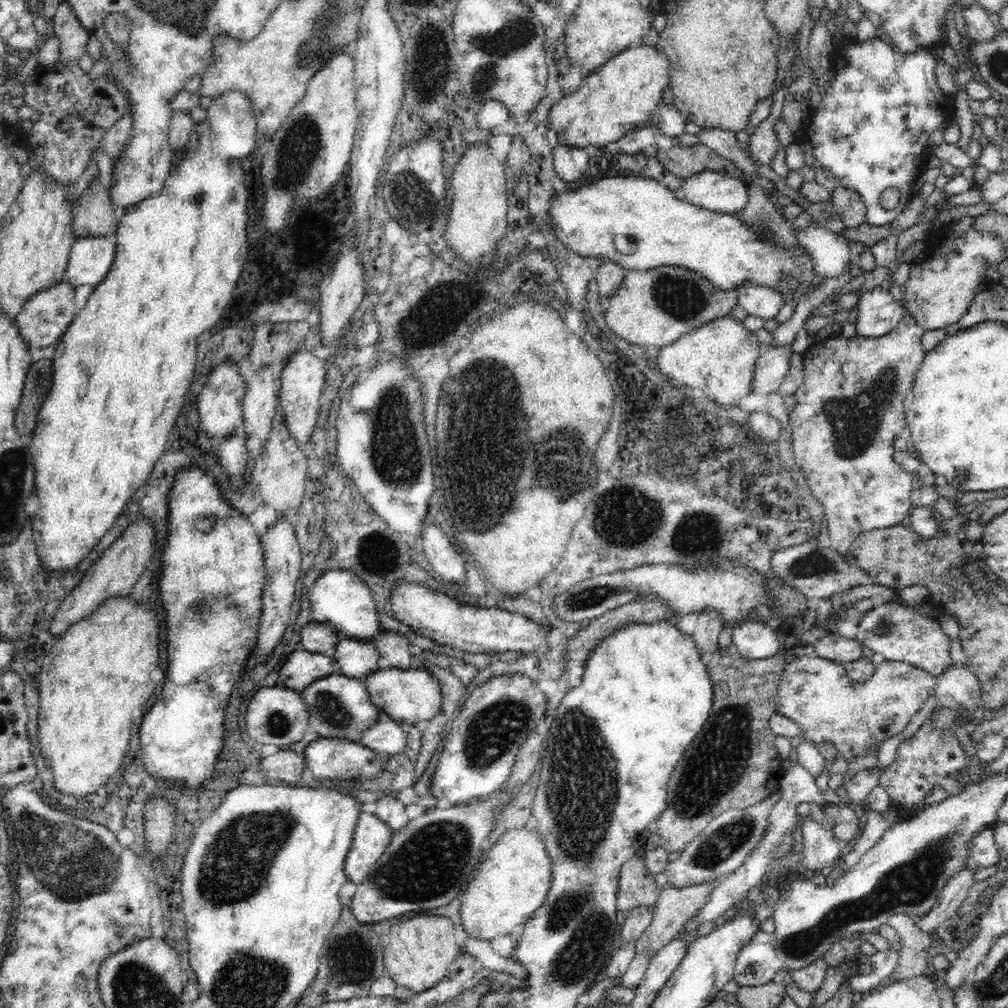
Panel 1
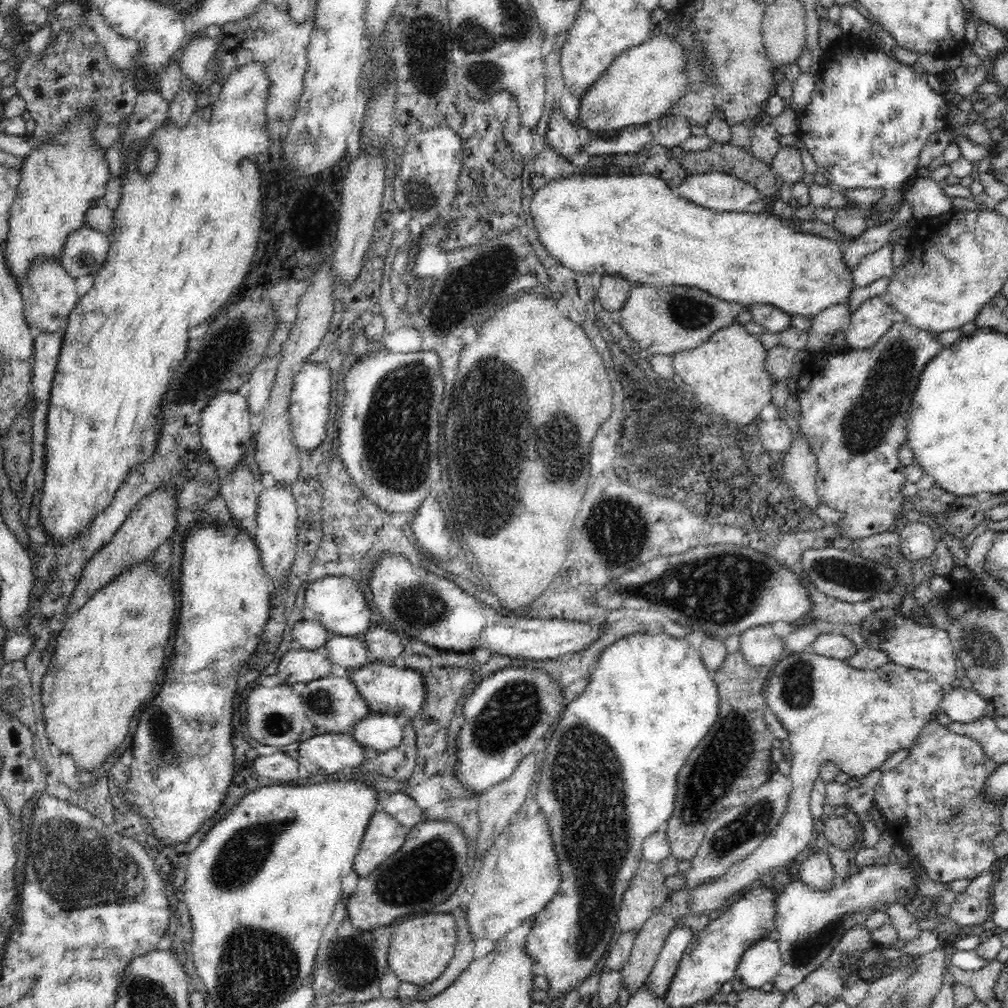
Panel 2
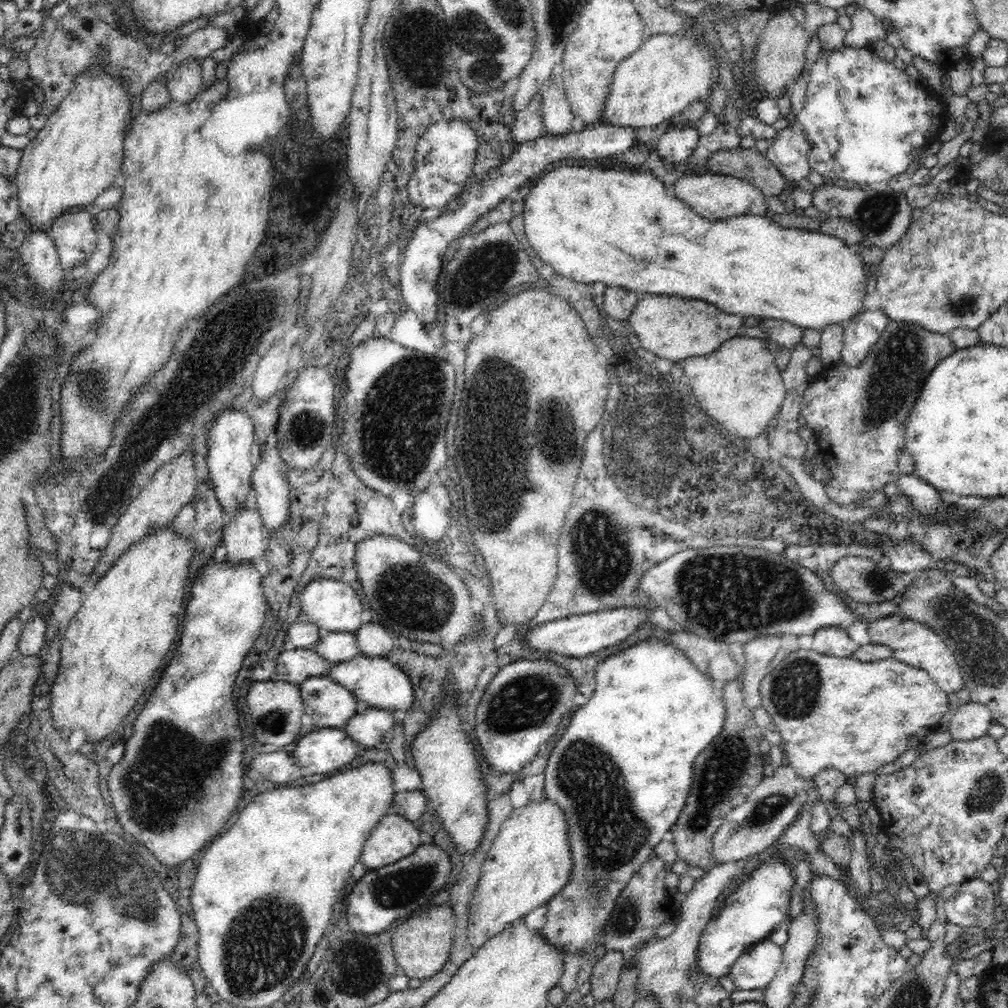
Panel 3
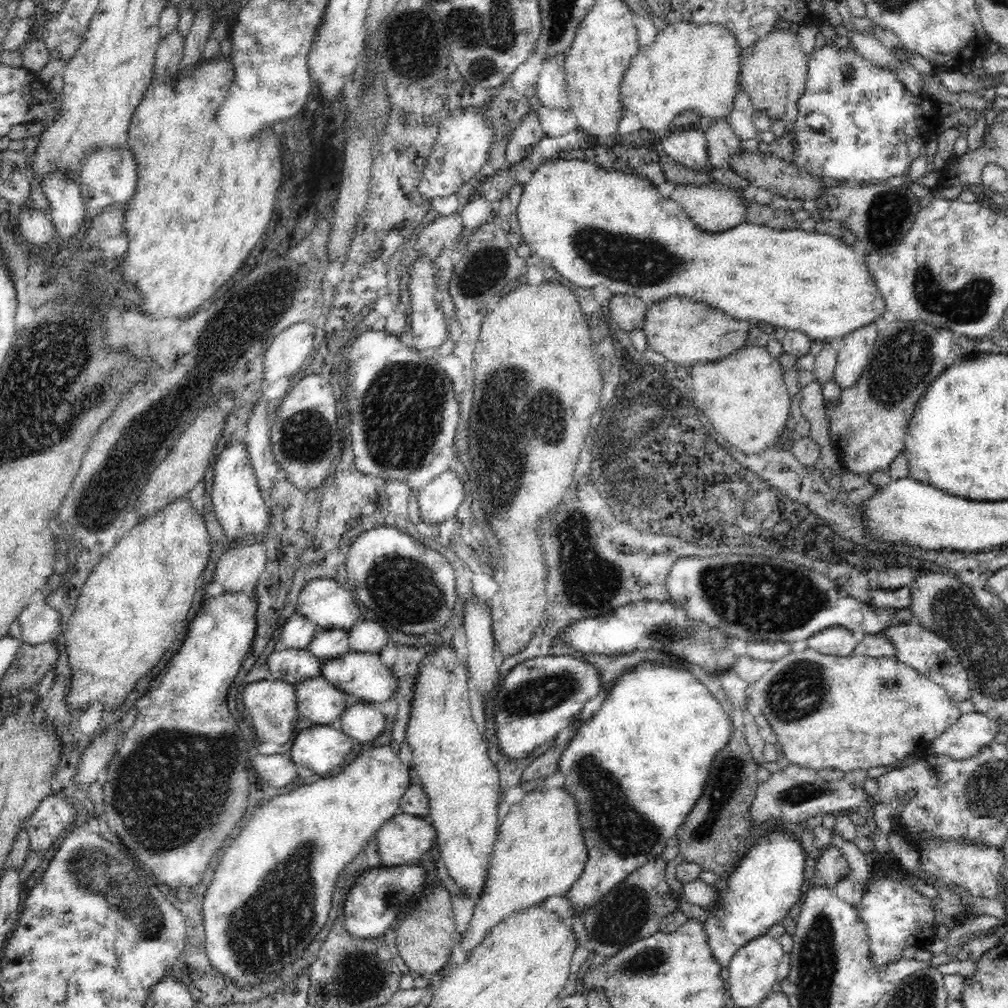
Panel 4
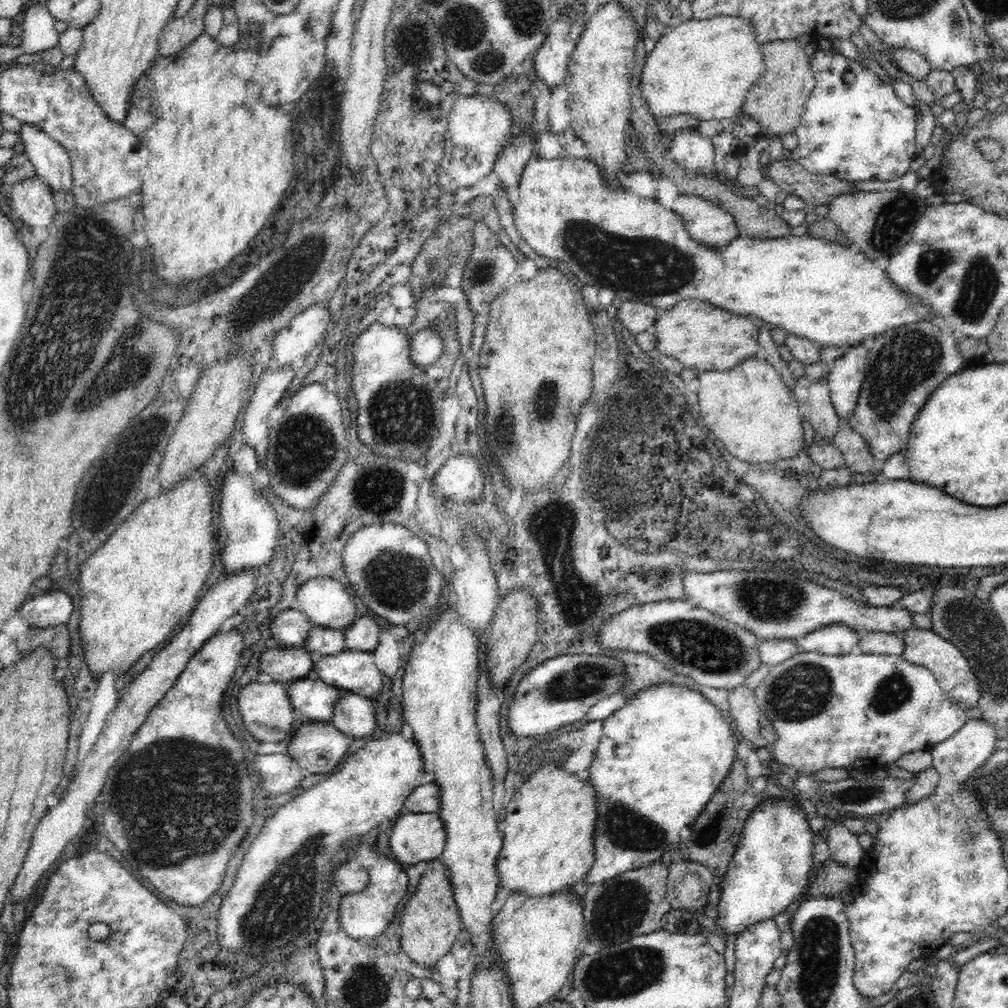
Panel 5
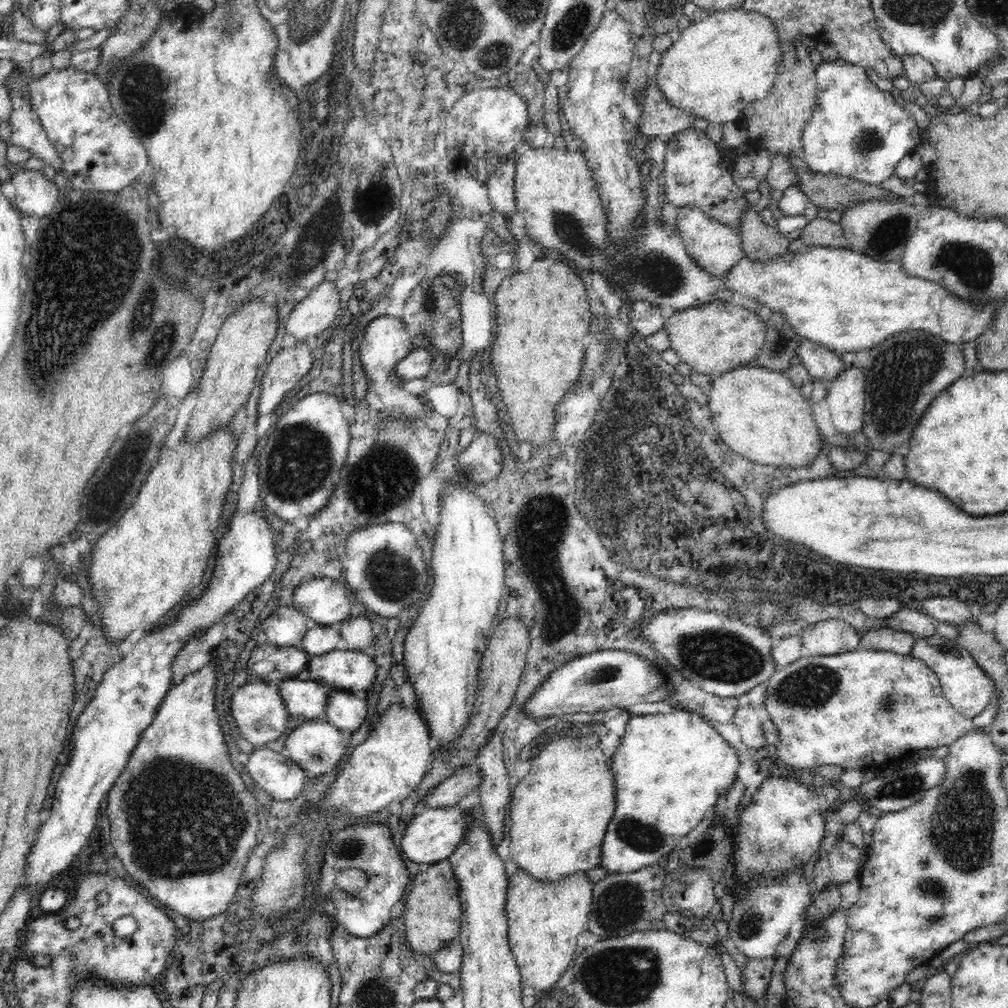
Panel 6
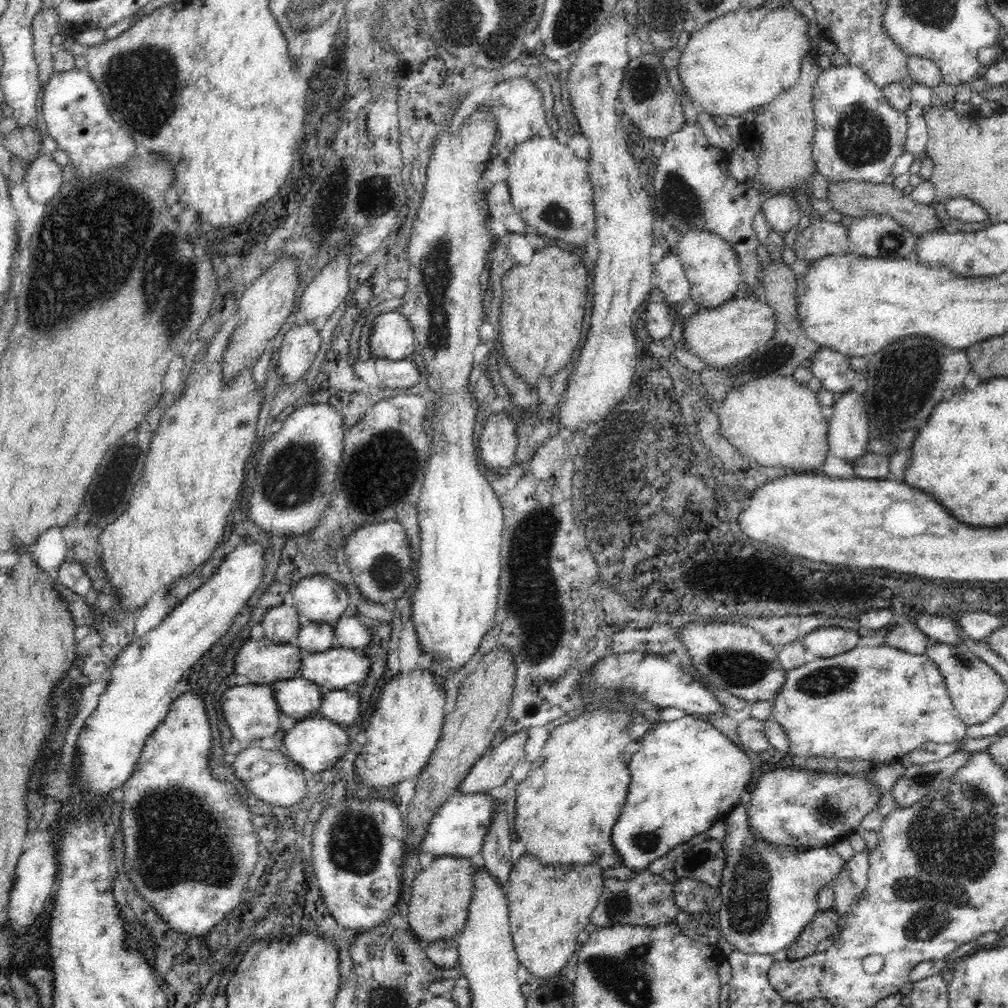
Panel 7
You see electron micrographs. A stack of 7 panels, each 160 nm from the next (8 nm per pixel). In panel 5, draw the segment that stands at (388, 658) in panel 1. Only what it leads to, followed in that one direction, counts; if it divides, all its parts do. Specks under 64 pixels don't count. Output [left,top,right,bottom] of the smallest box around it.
[344,616,380,651]

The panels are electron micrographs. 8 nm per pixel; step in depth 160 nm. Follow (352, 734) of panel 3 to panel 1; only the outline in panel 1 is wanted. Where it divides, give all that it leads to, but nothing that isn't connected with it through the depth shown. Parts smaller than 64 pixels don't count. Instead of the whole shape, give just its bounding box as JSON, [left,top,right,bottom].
[358,717,407,755]

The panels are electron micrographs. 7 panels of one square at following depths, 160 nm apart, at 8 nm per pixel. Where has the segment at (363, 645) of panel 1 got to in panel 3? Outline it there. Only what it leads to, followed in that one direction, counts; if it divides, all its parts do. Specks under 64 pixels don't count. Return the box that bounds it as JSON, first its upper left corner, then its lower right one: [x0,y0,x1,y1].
[314,632,361,664]

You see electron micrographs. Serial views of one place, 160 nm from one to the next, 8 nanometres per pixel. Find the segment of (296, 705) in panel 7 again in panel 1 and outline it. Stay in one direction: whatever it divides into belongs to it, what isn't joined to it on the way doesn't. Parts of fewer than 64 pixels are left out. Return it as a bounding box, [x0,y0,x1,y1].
[301,672,383,742]

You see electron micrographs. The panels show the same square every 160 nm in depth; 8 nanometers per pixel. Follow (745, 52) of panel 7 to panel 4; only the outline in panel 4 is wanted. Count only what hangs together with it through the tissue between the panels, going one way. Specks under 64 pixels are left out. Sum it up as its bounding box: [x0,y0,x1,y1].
[619,20,742,139]

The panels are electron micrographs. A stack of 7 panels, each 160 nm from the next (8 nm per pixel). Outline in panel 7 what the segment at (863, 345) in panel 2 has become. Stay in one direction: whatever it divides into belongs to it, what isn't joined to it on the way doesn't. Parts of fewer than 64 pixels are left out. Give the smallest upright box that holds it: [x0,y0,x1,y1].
[827,389,868,465]

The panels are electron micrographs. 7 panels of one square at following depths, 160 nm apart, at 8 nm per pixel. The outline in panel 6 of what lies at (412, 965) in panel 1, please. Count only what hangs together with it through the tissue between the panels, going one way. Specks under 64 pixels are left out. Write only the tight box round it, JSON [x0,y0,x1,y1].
[402,859,462,955]

